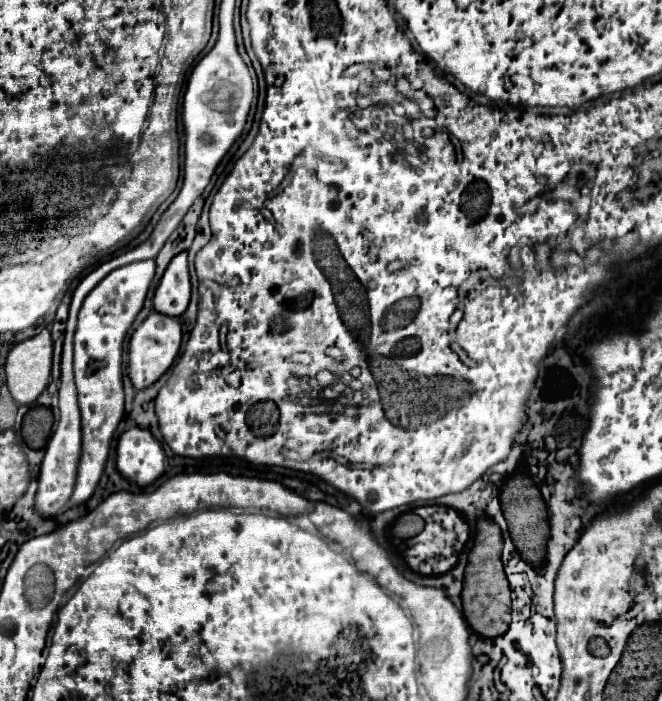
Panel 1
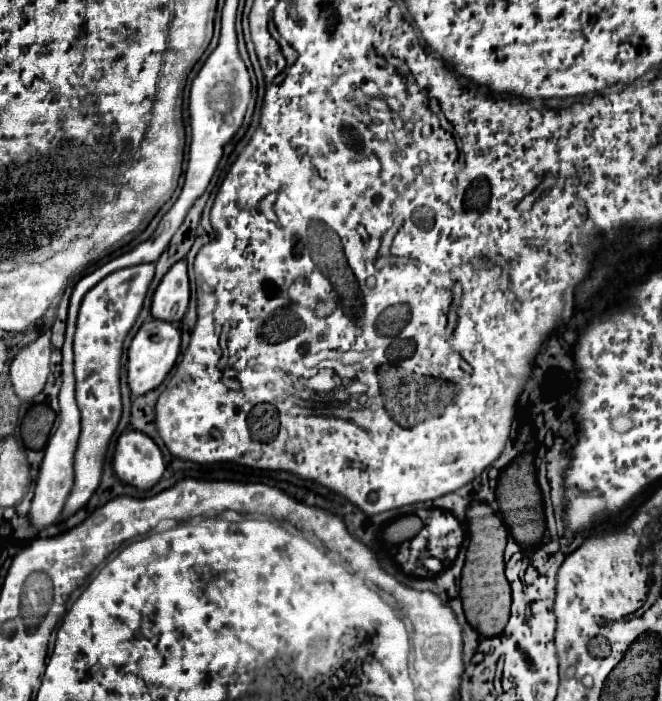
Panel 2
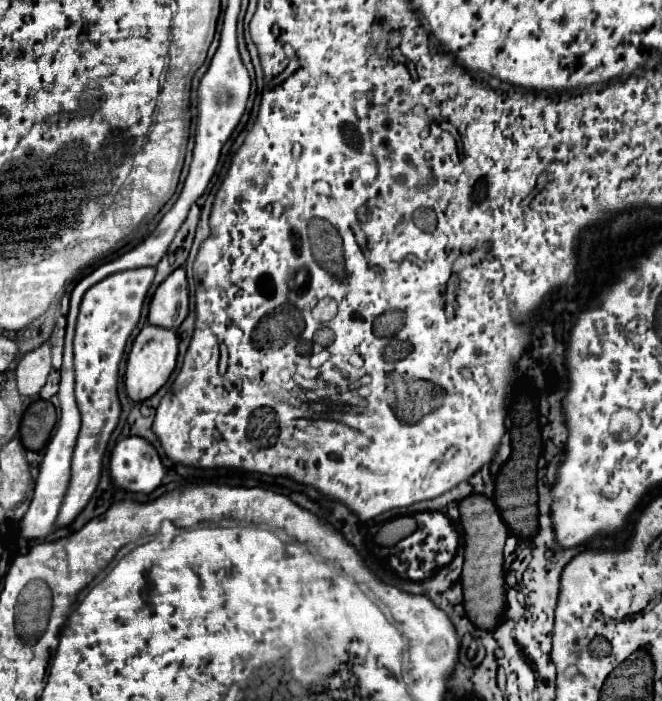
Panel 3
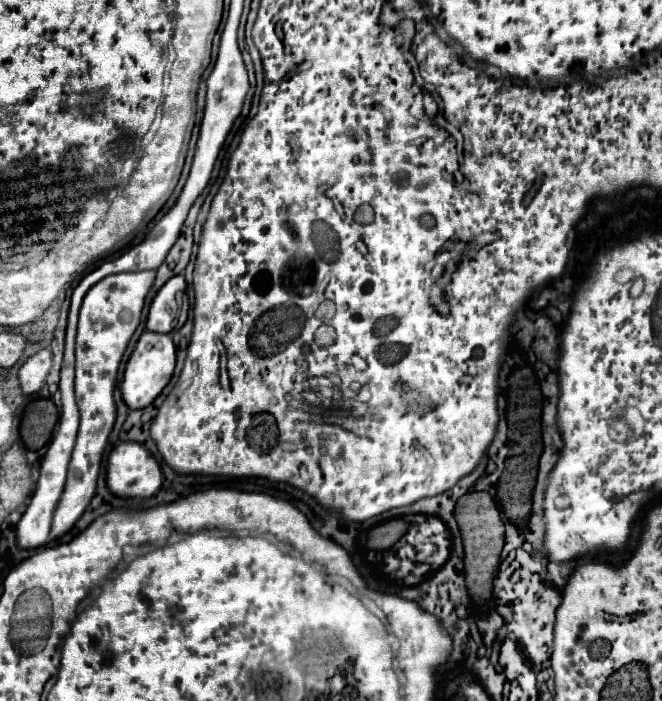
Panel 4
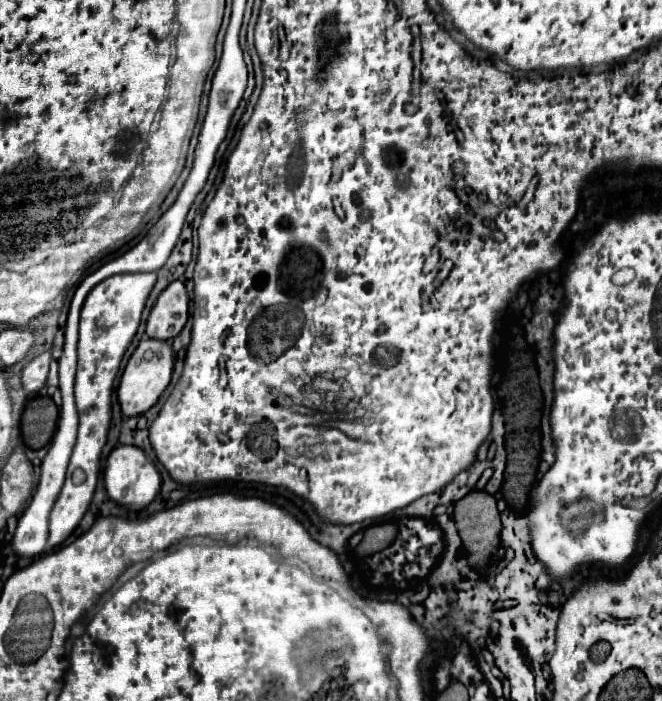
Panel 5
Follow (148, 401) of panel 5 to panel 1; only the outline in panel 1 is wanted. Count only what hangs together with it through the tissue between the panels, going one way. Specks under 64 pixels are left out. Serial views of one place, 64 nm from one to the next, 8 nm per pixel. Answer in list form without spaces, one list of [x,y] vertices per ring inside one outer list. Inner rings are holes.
[[[152,312],[132,334],[130,338],[130,362],[128,362],[128,374],[132,384],[136,386],[136,390],[148,388],[150,384],[154,384],[154,380],[158,380],[174,362],[174,358],[178,356],[180,350],[180,342],[182,342],[182,326],[176,318],[166,316],[166,314],[158,314]]]

